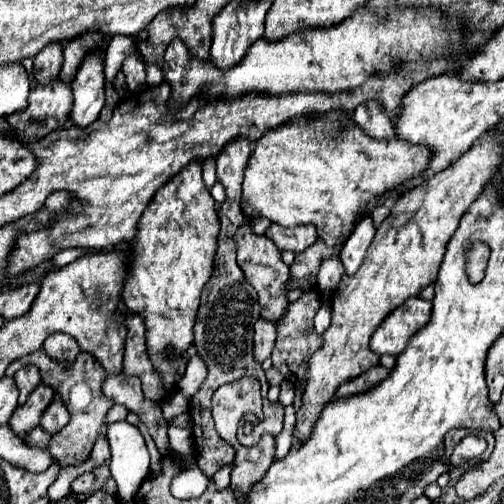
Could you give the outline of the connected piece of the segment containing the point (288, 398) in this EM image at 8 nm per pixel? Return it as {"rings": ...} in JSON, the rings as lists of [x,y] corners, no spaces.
{"rings":[[[283,380],[281,382],[281,392],[279,392],[279,402],[283,406],[289,406],[293,404],[293,398],[295,398],[295,390],[293,390],[293,384],[289,380]]]}

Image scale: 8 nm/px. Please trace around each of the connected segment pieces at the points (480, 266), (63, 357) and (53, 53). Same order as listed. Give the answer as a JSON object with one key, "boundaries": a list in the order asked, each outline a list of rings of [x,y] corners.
{"boundaries":[[[[475,242],[467,255],[465,269],[472,284],[477,284],[484,278],[487,258],[489,258],[489,248],[485,248],[483,242]]],[[[53,334],[53,336],[49,336],[45,340],[45,344],[43,344],[43,350],[47,352],[47,356],[51,360],[55,360],[61,366],[67,366],[67,364],[75,362],[77,354],[81,352],[77,348],[77,342],[71,336],[65,336],[65,334]]],[[[49,44],[49,48],[45,48],[45,52],[39,52],[35,56],[35,80],[39,84],[47,84],[51,80],[55,80],[59,76],[63,64],[63,48],[61,44]]]]}

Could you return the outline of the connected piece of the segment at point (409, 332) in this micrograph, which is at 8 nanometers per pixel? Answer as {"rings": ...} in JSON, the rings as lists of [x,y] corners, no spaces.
{"rings":[[[409,298],[401,308],[393,310],[385,322],[377,328],[371,338],[371,348],[375,354],[399,356],[409,340],[427,326],[431,318],[431,302],[423,298]]]}

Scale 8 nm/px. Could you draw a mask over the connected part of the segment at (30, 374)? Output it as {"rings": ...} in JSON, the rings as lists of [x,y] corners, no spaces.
{"rings":[[[25,366],[25,368],[21,368],[15,376],[15,384],[17,384],[17,388],[19,388],[19,406],[23,406],[25,404],[25,400],[27,400],[27,396],[37,388],[37,384],[41,382],[41,374],[37,372],[37,368],[33,368],[33,366]]]}

